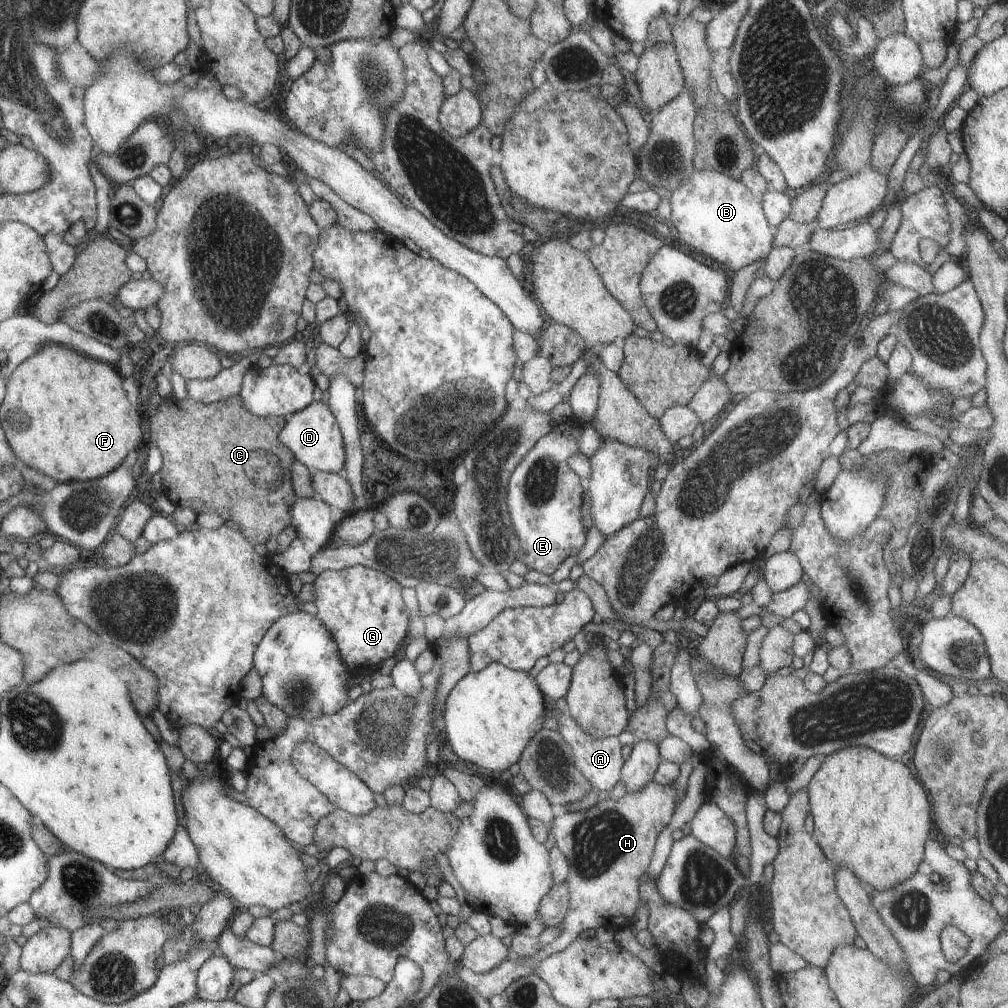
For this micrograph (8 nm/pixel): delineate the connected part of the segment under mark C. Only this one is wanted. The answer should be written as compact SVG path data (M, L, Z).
M238 395L211 403L203 403L190 396L185 400L172 396L162 398L158 408L151 409L148 419L150 441L156 444L163 456L162 492L175 505L188 506L196 514L217 512L223 519L237 522L242 528L241 533L253 545L264 544L270 537L277 537L291 524L291 508L298 497L290 479L295 455L279 439L283 426L287 425L288 416L256 416L247 410Z

